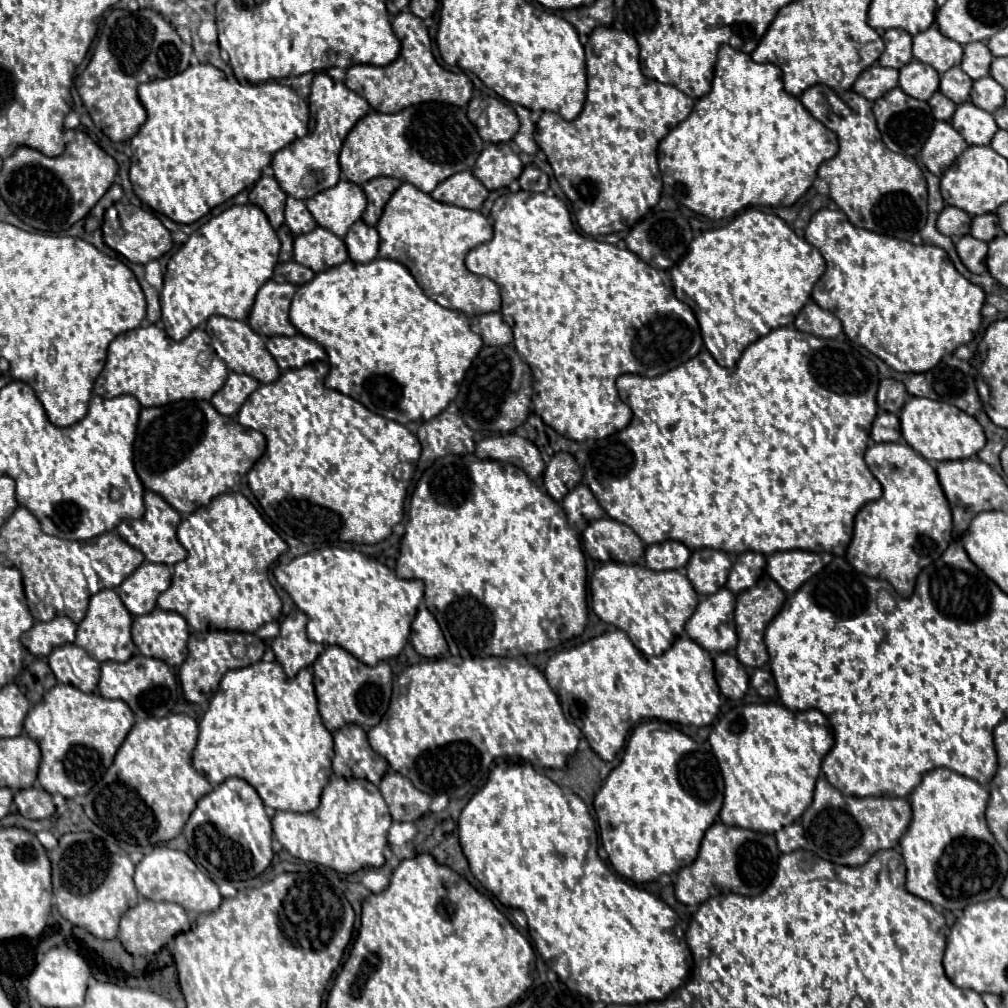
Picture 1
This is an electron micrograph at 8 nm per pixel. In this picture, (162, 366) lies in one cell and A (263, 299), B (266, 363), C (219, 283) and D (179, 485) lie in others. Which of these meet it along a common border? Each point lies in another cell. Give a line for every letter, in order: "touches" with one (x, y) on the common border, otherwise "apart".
A: apart
B: touches (214, 348)
C: touches (179, 339)
D: touches (177, 401)

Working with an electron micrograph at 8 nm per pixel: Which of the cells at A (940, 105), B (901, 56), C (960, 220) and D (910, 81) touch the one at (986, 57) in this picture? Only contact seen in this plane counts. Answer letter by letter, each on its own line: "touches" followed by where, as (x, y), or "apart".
A: apart
B: apart
C: apart
D: apart

